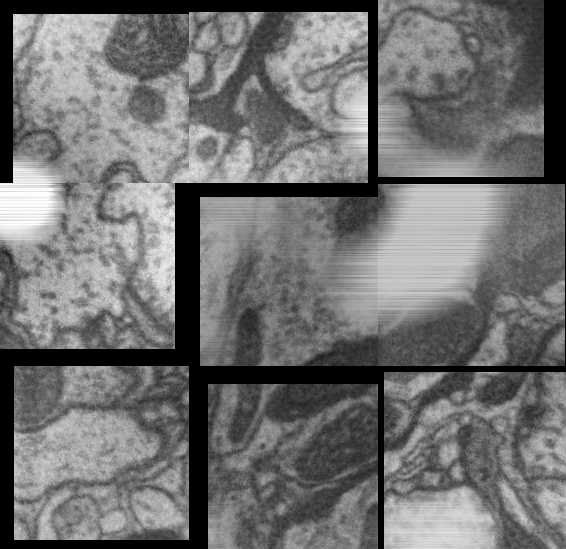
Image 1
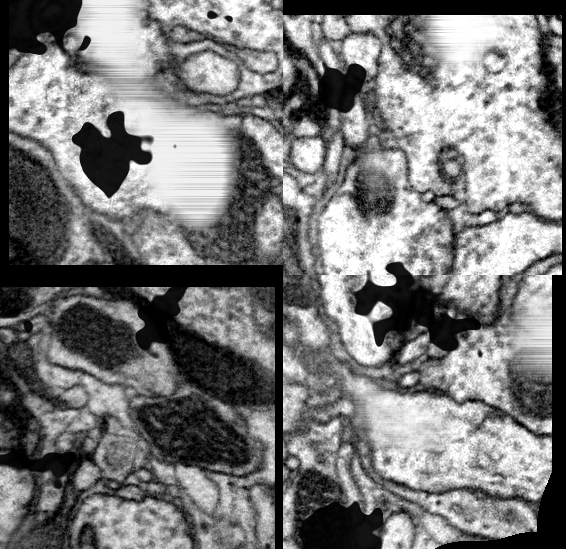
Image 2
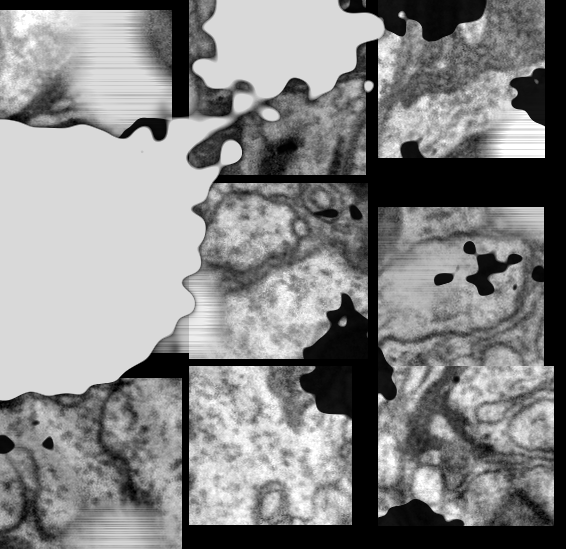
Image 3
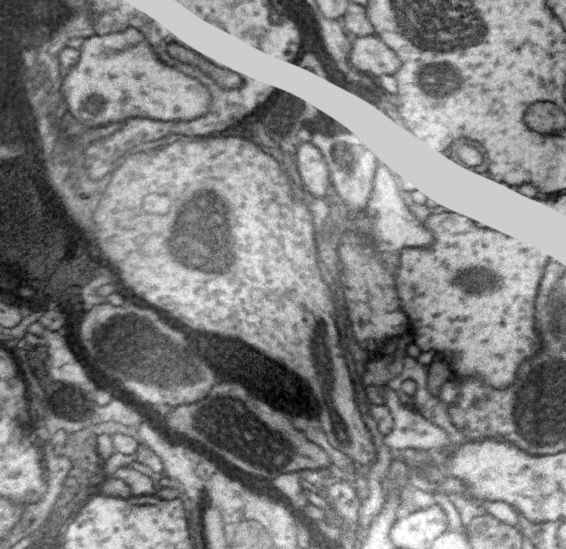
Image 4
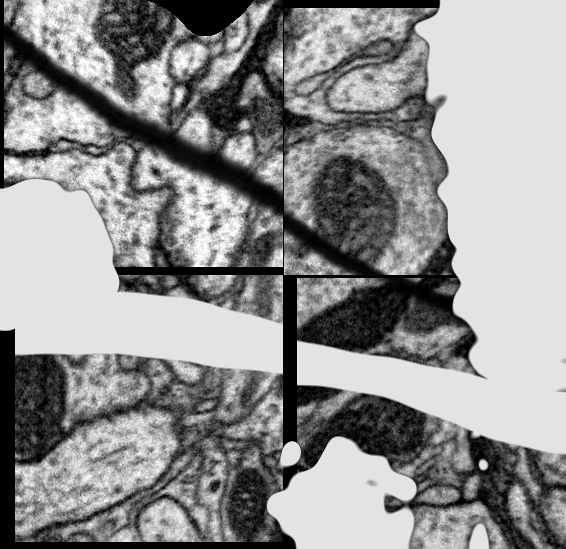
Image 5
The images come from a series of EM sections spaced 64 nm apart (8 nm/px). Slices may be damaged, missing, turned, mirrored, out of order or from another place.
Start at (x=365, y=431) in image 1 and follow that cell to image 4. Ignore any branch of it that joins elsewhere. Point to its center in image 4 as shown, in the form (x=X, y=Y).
(x=242, y=429)

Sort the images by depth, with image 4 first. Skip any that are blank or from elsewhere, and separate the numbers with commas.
4, 1, 5, 3, 2

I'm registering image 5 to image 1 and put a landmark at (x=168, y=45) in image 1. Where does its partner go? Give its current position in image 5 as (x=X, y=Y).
(x=150, y=32)

